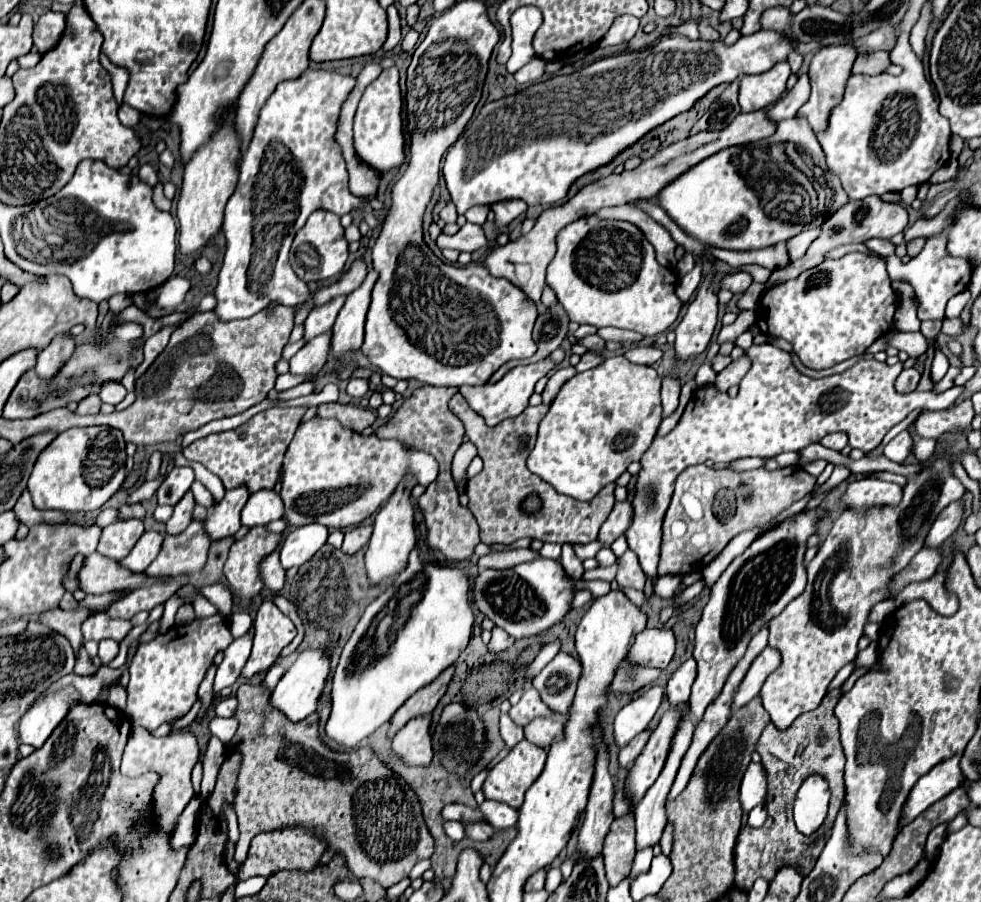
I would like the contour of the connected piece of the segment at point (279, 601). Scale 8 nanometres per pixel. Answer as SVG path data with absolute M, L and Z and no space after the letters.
M275 595L273 601L275 601L275 605L277 605L285 615L289 615L289 617L293 619L293 623L295 623L295 627L297 627L295 639L291 641L291 645L287 645L287 647L283 649L283 655L289 655L289 653L293 653L293 651L299 647L299 643L303 640L305 629L301 617L299 617L299 613L297 613L297 607L295 607L289 599L285 599L283 595Z

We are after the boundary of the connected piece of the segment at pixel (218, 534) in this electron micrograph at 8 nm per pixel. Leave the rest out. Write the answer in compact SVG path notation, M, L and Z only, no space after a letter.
M239 485L229 489L221 503L215 507L213 515L207 517L207 533L211 539L221 539L227 535L235 535L241 529L241 511L249 499L247 485Z

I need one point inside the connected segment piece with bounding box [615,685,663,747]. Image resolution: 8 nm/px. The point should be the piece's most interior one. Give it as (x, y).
(635, 716)

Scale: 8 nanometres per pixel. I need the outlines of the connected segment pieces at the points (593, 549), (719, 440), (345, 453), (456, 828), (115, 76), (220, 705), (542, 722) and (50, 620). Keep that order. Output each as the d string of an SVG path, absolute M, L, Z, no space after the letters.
M591 541L591 543L585 543L585 545L581 545L581 543L575 543L573 545L573 551L575 551L575 555L579 557L579 559L587 559L587 557L595 557L595 553L601 549L601 543L599 541Z
M771 343L751 345L747 355L751 359L751 369L741 381L735 399L729 399L727 393L717 393L715 387L695 389L677 427L669 435L657 437L641 457L643 469L639 471L637 491L631 501L635 519L625 537L629 549L639 555L645 573L657 571L663 517L671 501L673 483L685 467L705 463L707 459L713 463L729 463L739 457L775 457L783 451L799 451L837 431L849 435L851 447L869 453L881 443L885 433L911 411L949 407L965 391L961 385L943 393L897 393L895 379L903 369L901 362L889 367L885 361L865 359L845 373L811 379L793 367L787 351Z
M313 417L311 421L299 425L293 441L283 459L283 487L281 499L285 505L283 519L287 525L309 525L321 523L329 529L345 529L351 525L359 525L367 517L371 517L397 489L397 485L407 477L413 475L419 485L429 485L437 477L437 461L425 453L403 447L399 441L393 439L377 439L375 435L363 437L355 431L347 431L335 419L319 419Z
M445 821L445 833L453 839L453 841L459 841L465 837L465 831L463 831L463 825L459 821Z
M105 55L101 57L101 63L103 67L109 71L111 79L113 79L113 91L115 91L115 99L121 103L123 99L123 91L127 89L127 83L129 83L129 71L125 67L119 67L115 63L111 63Z
M225 697L225 699L219 699L215 703L215 715L217 717L231 717L233 711L237 707L237 701L233 697Z
M535 719L525 727L525 739L547 749L555 739L563 739L563 723L559 719Z
M55 609L55 611L45 611L39 615L39 621L43 625L47 625L49 629L65 635L71 645L75 647L75 653L77 649L81 647L83 643L83 635L81 635L81 623L83 619L89 615L91 611L87 609L75 609L75 611L63 611L63 609Z

